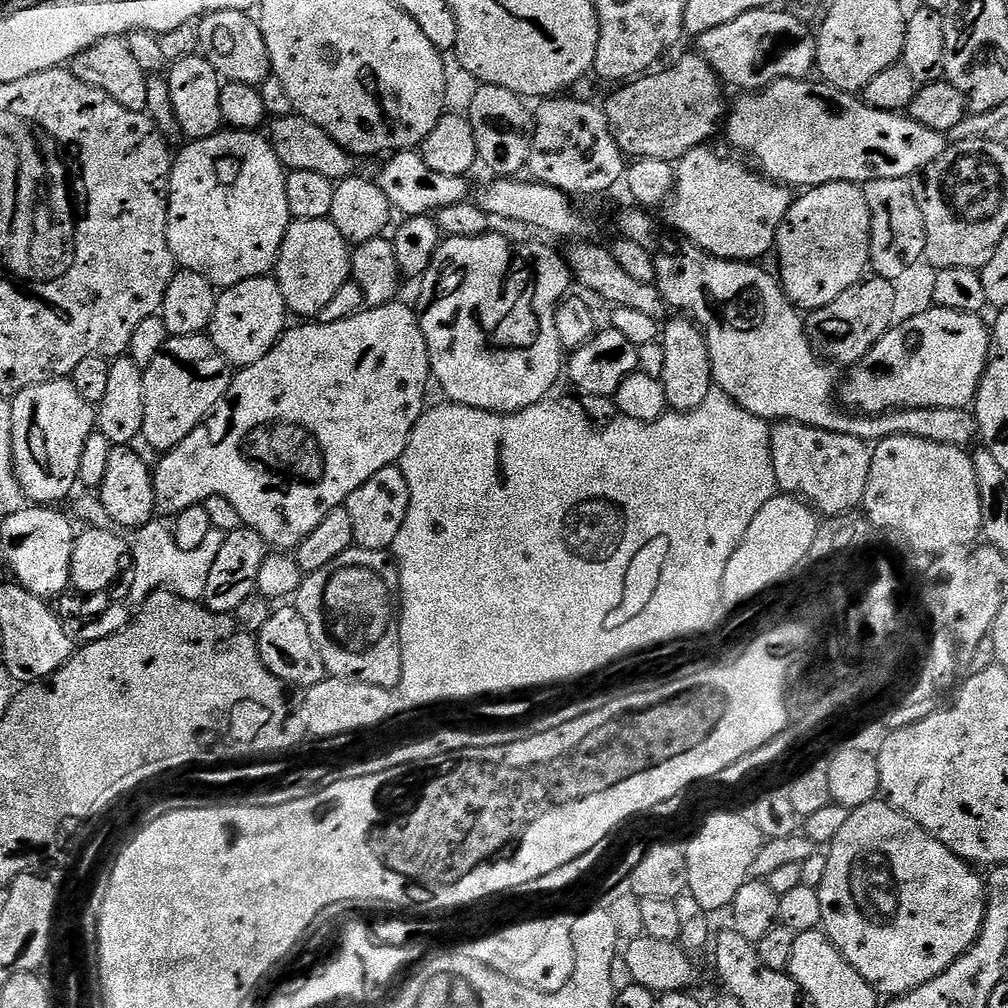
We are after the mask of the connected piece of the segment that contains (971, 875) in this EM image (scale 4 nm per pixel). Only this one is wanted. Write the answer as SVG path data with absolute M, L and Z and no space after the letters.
M877 798L851 809L842 830L838 830L831 844L827 845L826 853L829 858L826 874L823 875L819 888L816 889L818 902L822 902L822 931L824 935L832 939L832 945L843 954L846 962L850 962L850 966L854 966L854 970L858 970L858 974L862 974L862 978L866 978L866 982L870 982L872 988L881 997L904 996L910 990L918 990L918 986L926 986L926 982L938 978L938 974L942 974L953 962L962 958L962 954L966 954L970 946L976 944L984 925L984 915L988 909L988 889L985 877L983 875L980 877L976 873L979 871L967 860L953 854L945 844L938 842L938 838L934 838L925 828L918 826L918 822L914 822L909 816L902 814L883 799Z

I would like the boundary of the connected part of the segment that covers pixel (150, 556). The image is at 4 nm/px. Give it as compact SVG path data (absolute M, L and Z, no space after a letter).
M153 522L145 528L135 529L133 536L136 537L131 537L132 585L128 588L127 599L133 605L139 606L147 600L150 593L167 590L187 600L203 601L206 582L210 579L214 558L218 558L218 550L222 550L225 533L214 530L206 534L206 539L202 546L198 546L198 550L181 550L178 542L174 542L171 527L159 528L158 524Z

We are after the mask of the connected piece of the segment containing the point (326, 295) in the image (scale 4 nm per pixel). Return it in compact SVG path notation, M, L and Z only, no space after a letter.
M292 220L289 223L280 253L276 256L274 279L282 290L289 313L293 317L316 318L334 299L334 294L350 282L352 252L349 241L327 220Z

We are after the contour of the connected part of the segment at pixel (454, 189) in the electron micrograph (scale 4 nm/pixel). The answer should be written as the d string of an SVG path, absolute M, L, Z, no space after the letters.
M419 151L393 152L385 160L388 161L381 166L380 173L375 173L374 179L382 194L386 194L393 209L401 217L432 216L446 206L456 206L458 202L466 202L473 195L474 184L471 184L468 176L438 174L438 170L426 166Z

